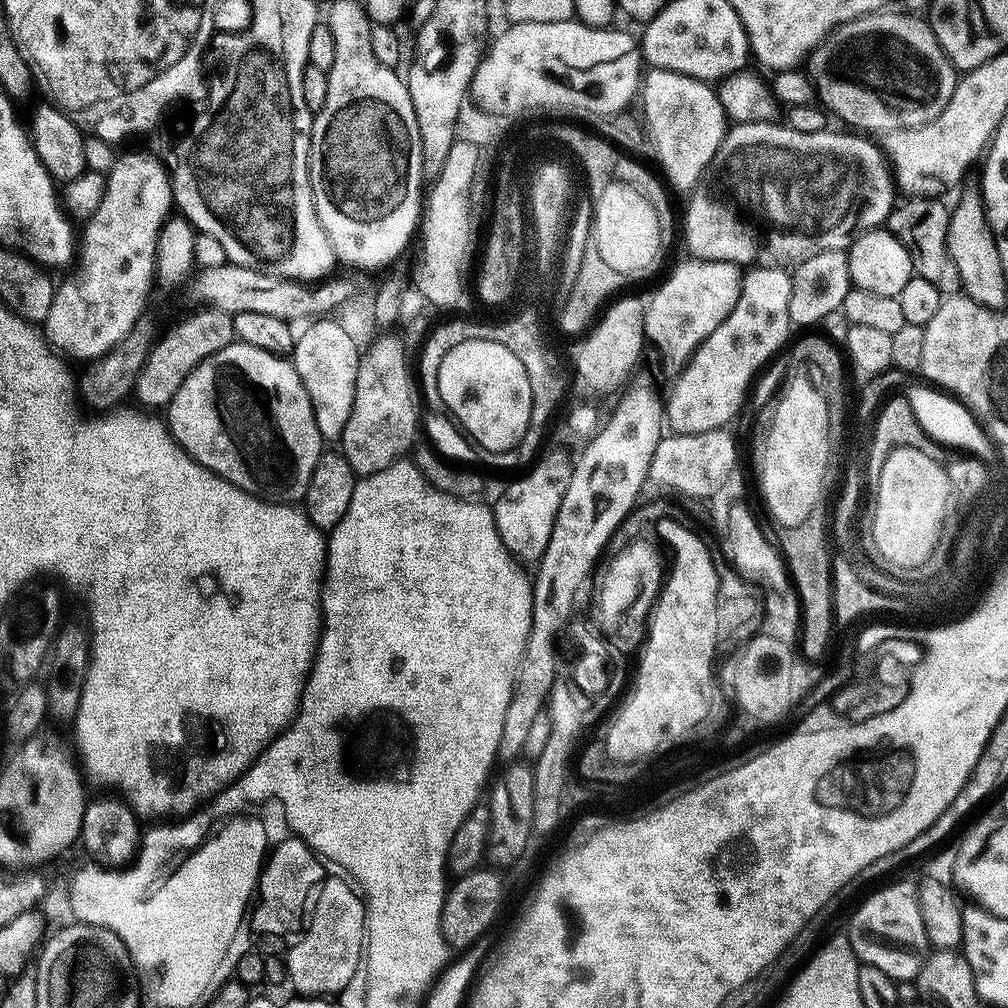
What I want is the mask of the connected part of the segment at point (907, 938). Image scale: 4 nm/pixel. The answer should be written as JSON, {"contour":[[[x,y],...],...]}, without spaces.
{"contour":[[[888,884],[878,889],[873,896],[866,897],[860,909],[853,914],[846,935],[861,964],[878,966],[882,974],[897,982],[915,981],[930,955],[917,885]]]}

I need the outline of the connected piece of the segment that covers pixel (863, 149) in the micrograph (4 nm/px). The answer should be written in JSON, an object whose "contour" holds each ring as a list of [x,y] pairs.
{"contour":[[[736,122],[724,133],[720,153],[712,159],[712,166],[706,173],[706,183],[695,193],[697,196],[688,206],[688,221],[684,224],[684,236],[688,239],[689,250],[692,251],[689,253],[695,259],[729,260],[730,263],[741,266],[795,266],[806,262],[806,258],[814,258],[814,254],[822,254],[830,250],[845,251],[852,247],[852,242],[857,236],[861,236],[863,232],[871,232],[873,228],[883,225],[887,221],[888,215],[897,203],[898,188],[894,183],[893,165],[890,163],[885,149],[881,145],[879,148],[872,141],[875,139],[864,134],[853,134],[848,130],[840,130],[844,132],[825,130],[818,134],[802,134],[802,130],[794,130],[788,127],[787,123],[776,123]]]}

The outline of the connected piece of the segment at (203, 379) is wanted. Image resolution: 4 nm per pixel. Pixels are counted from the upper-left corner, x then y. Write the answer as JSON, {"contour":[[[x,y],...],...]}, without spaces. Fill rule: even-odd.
{"contour":[[[239,342],[230,343],[224,349],[218,350],[217,353],[201,361],[189,373],[182,384],[178,386],[177,393],[167,404],[166,413],[168,413],[168,416],[166,415],[166,423],[168,431],[172,433],[172,437],[180,443],[181,448],[188,455],[193,456],[206,470],[210,470],[214,475],[220,476],[226,482],[238,486],[244,492],[249,492],[251,496],[256,496],[260,500],[268,500],[272,504],[296,506],[303,501],[306,490],[310,486],[310,474],[314,474],[314,466],[318,462],[322,451],[322,441],[318,430],[318,422],[314,422],[314,410],[310,406],[310,398],[306,394],[306,386],[302,386],[302,378],[298,378],[298,370],[292,365],[291,359],[274,352],[267,352],[258,346],[250,346]]]}

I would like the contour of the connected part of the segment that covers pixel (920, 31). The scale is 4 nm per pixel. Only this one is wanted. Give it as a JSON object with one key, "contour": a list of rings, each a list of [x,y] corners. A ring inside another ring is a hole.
{"contour":[[[888,11],[872,12],[869,16],[859,16],[848,24],[840,25],[812,51],[806,61],[806,75],[814,85],[818,100],[820,96],[819,103],[844,123],[841,125],[864,134],[887,134],[903,128],[917,128],[930,122],[942,114],[950,102],[958,79],[956,69],[946,58],[927,19],[919,20],[916,17],[919,15],[907,11]]]}

